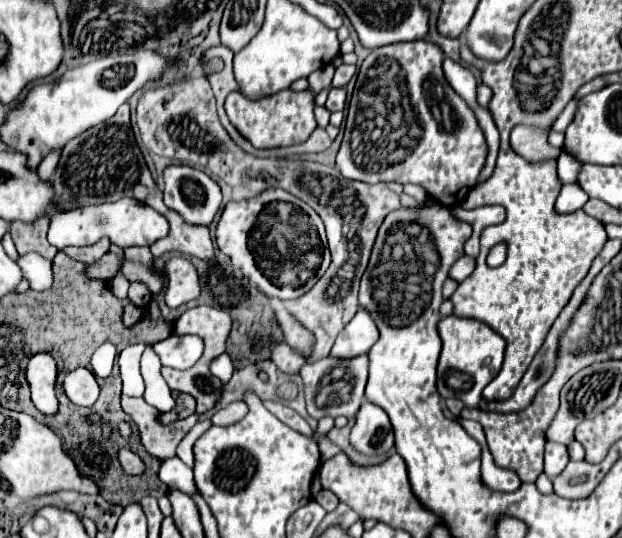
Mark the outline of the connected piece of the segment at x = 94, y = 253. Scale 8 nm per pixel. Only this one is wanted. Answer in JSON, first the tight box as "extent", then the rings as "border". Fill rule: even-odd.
{"extent":[71,237,110,264],"border":[[[104,237],[95,243],[92,247],[74,247],[73,253],[71,252],[71,257],[85,264],[92,264],[95,261],[98,261],[105,253],[109,251],[110,244],[110,240],[107,237]]]}

